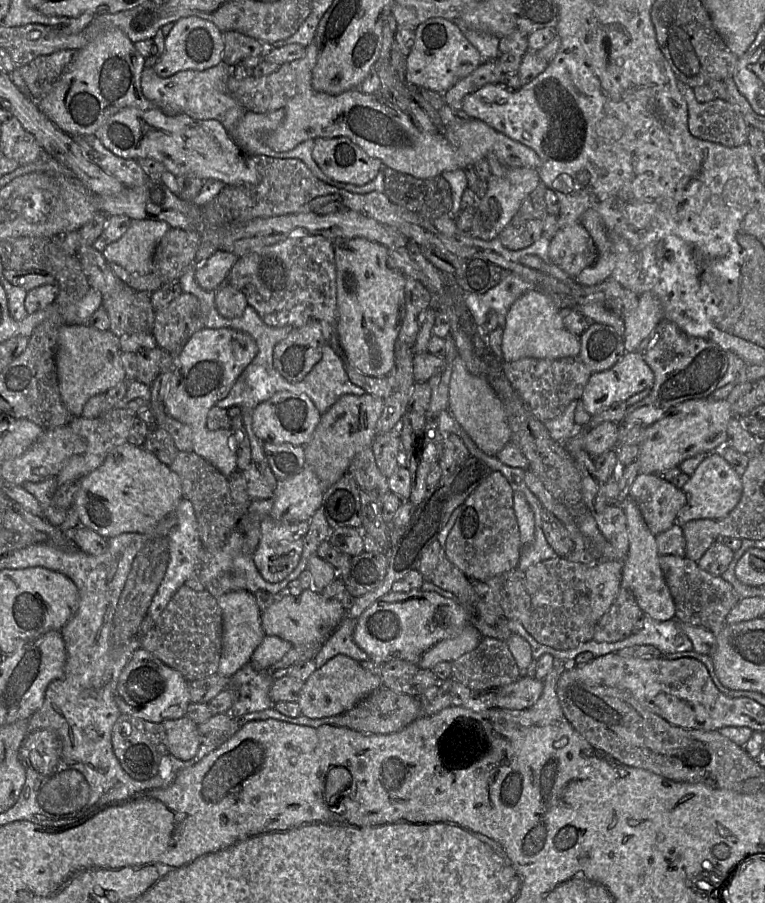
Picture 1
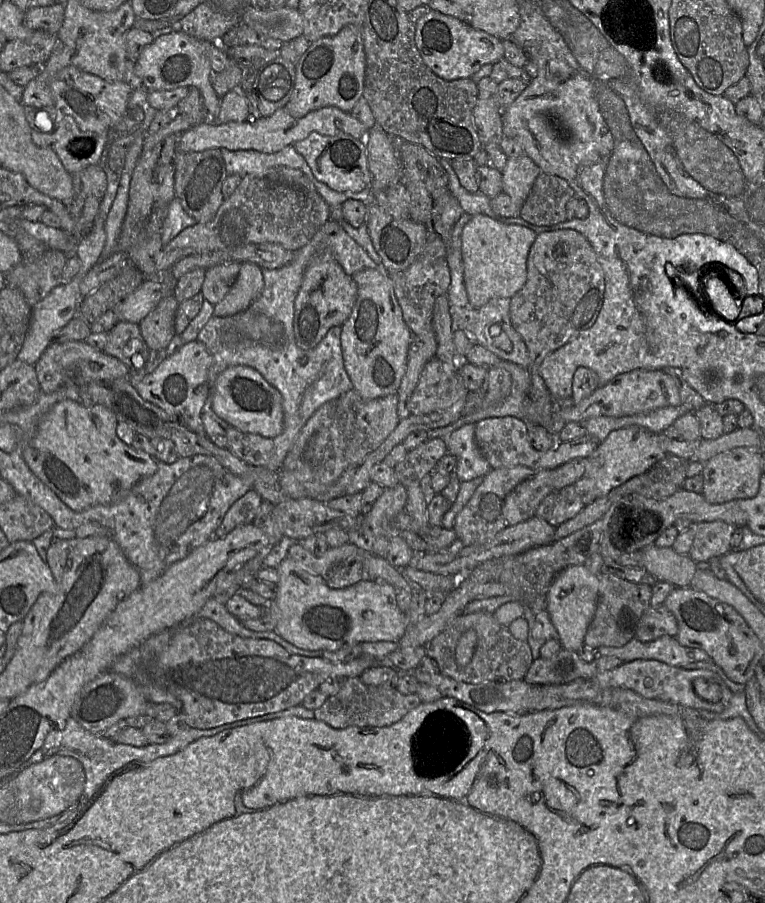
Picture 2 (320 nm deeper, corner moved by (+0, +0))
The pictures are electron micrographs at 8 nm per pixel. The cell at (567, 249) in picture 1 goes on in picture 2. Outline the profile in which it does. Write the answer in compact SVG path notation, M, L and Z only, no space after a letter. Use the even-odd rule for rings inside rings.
M572 229L537 234L527 258L527 280L510 300L510 318L530 356L527 367L531 376L527 393L527 419L531 419L532 425L546 428L554 436L564 424L554 416L554 399L540 375L541 363L547 355L594 324L603 304L604 291L603 269L584 235ZM559 242L563 243L565 255L555 258L553 248Z

